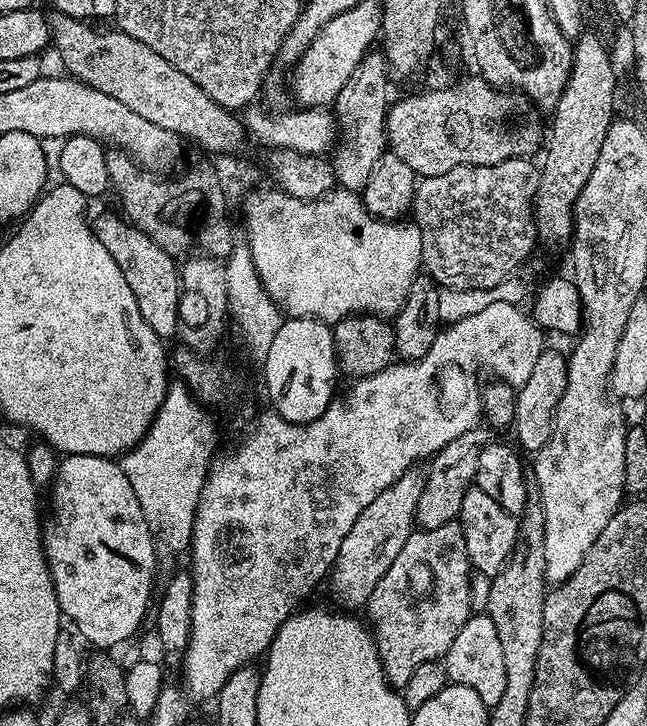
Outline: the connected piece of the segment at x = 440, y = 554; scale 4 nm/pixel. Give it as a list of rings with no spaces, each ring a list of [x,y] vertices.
[[[459,523],[414,530],[390,570],[382,574],[366,605],[367,623],[393,689],[402,690],[422,662],[434,662],[450,650],[450,642],[473,615],[470,606],[470,565],[466,538]]]

